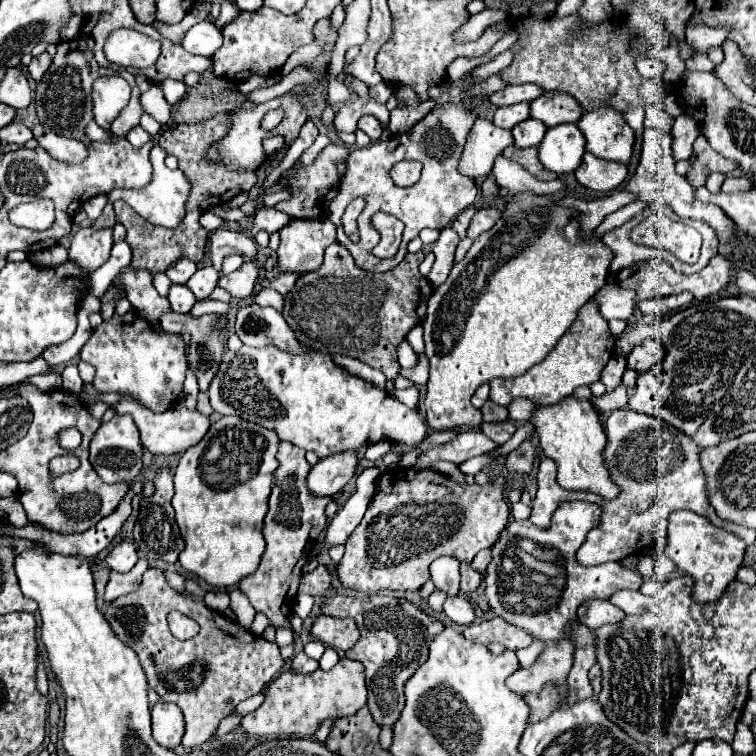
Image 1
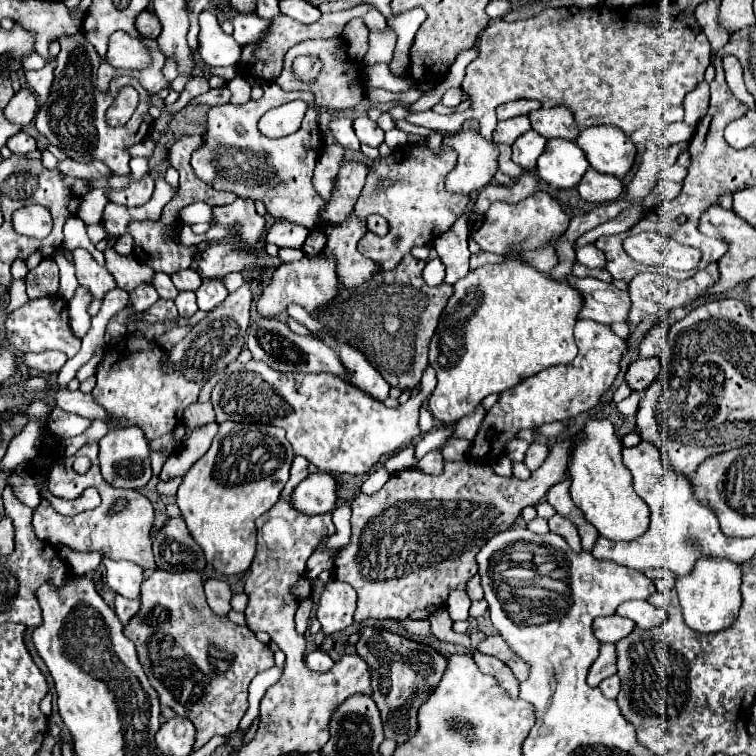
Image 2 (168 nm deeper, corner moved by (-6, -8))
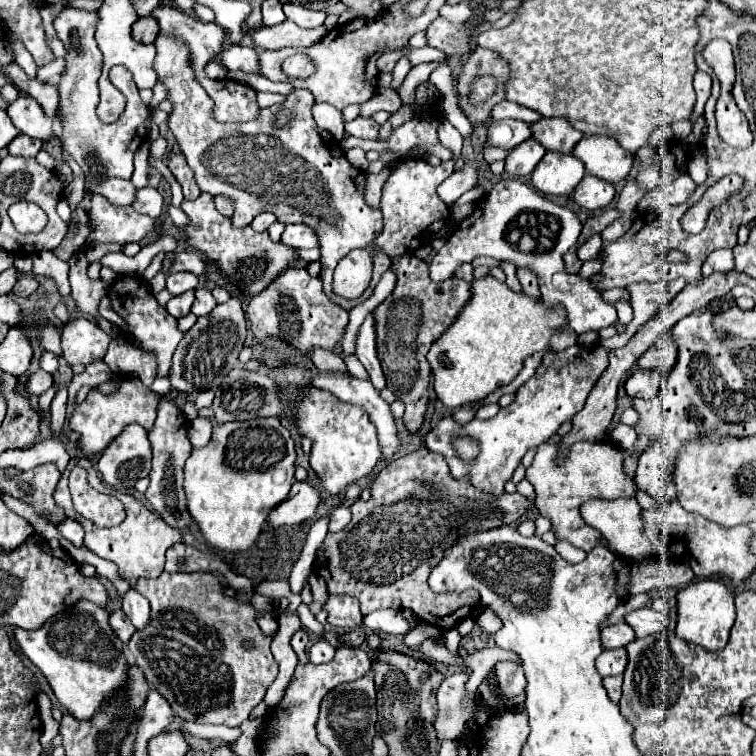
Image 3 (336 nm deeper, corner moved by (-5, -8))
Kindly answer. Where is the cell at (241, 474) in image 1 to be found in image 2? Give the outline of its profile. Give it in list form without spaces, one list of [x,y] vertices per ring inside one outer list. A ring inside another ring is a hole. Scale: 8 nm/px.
[[[222,422],[218,434],[212,440],[208,452],[186,472],[178,492],[176,504],[186,520],[186,526],[198,546],[204,550],[206,562],[224,576],[242,574],[250,568],[256,556],[256,518],[268,512],[280,498],[284,484],[288,482],[288,470],[294,460],[290,442],[284,436],[282,428],[266,424],[240,424],[240,422]]]

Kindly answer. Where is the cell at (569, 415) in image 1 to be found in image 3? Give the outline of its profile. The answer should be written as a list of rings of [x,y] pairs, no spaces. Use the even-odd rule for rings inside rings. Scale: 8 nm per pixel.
[[[625,498],[625,500],[613,500],[613,502],[605,502],[605,500],[589,500],[585,502],[585,506],[581,506],[581,516],[585,518],[585,522],[591,522],[593,528],[597,528],[603,538],[609,542],[609,550],[625,560],[631,562],[643,562],[655,556],[653,546],[649,544],[647,536],[645,536],[645,522],[641,518],[641,506],[637,504],[635,498]]]

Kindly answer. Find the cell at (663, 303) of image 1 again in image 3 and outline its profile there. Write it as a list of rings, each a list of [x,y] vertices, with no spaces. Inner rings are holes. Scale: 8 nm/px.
[[[671,336],[657,338],[657,342],[639,358],[637,366],[641,370],[655,370],[662,376],[662,387],[665,385],[667,376],[677,362],[677,344]]]

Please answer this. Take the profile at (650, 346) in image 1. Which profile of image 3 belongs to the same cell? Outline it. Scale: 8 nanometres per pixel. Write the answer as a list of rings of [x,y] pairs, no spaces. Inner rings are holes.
[[[637,370],[635,374],[629,376],[629,380],[625,382],[625,390],[631,398],[655,398],[659,392],[659,380],[661,376],[657,372],[651,370]]]

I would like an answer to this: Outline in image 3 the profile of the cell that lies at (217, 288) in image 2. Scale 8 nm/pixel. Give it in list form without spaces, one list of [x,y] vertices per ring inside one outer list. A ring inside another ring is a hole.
[[[199,288],[199,290],[195,292],[195,302],[193,302],[193,306],[191,306],[191,312],[193,312],[195,316],[207,316],[215,306],[217,306],[217,302],[215,302],[213,294],[211,294],[207,288]]]

